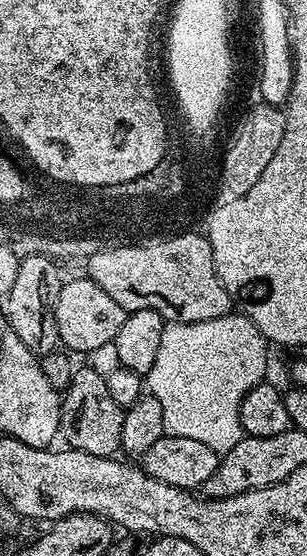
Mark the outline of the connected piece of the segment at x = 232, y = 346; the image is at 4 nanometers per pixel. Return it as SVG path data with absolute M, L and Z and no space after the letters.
M228 313L213 321L167 323L157 361L145 377L146 390L161 403L166 434L201 441L220 453L233 449L245 437L239 416L241 401L249 389L264 382L267 347L268 339L242 313Z

